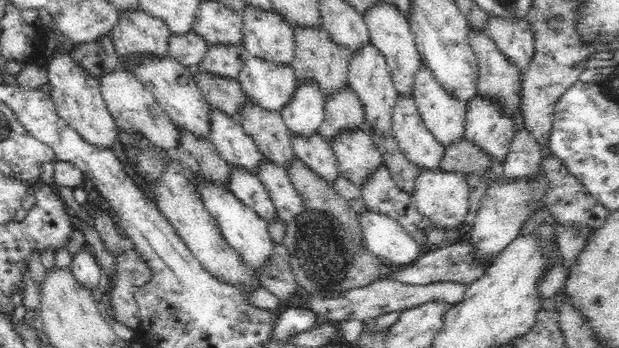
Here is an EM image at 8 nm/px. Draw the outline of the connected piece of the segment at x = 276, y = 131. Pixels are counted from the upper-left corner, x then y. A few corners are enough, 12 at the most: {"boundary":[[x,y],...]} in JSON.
{"boundary":[[247,96],[239,124],[264,158],[287,169],[295,153],[281,112]]}

